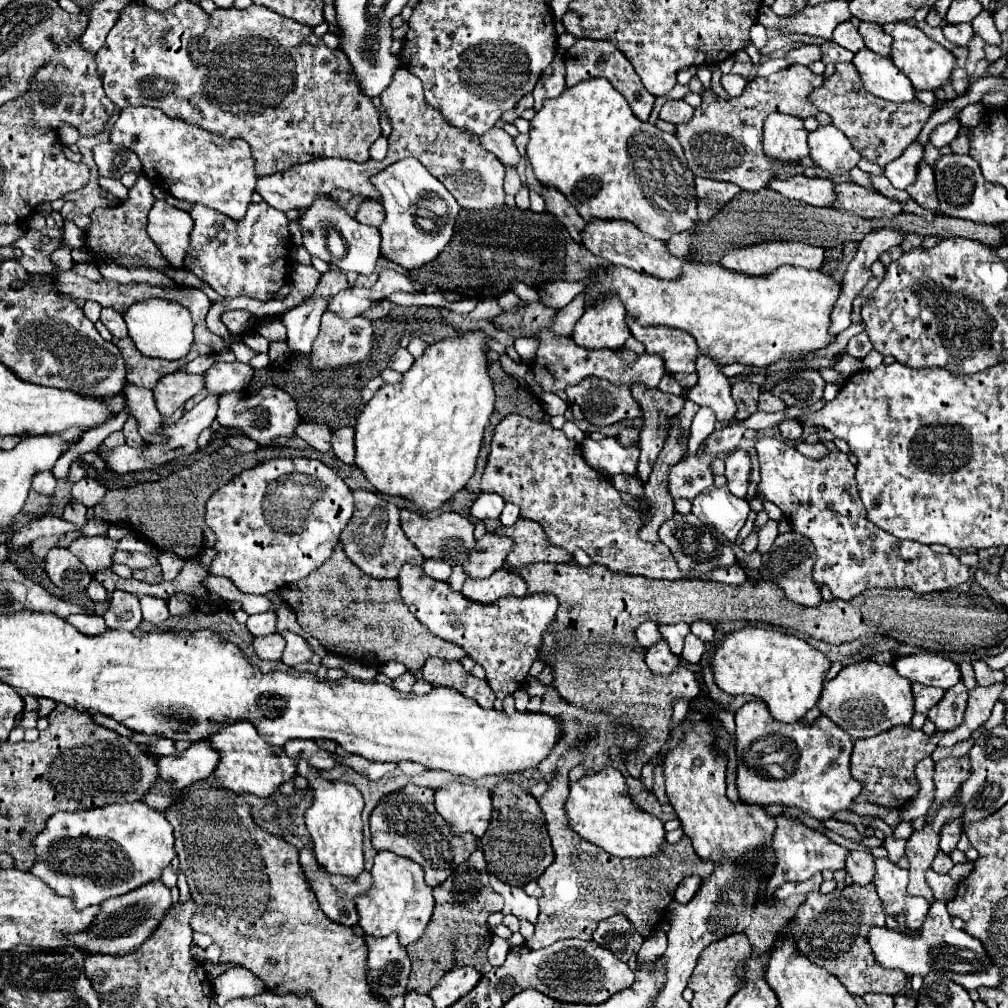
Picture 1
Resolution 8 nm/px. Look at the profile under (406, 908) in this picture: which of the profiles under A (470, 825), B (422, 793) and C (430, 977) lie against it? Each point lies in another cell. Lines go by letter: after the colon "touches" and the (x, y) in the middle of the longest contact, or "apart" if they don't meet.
A: apart
B: touches (411, 860)
C: touches (428, 922)

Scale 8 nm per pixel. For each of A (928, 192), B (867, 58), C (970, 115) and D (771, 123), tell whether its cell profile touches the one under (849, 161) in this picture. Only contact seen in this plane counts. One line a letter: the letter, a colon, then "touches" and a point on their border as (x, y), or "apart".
A: apart
B: apart
C: apart
D: touches (808, 144)

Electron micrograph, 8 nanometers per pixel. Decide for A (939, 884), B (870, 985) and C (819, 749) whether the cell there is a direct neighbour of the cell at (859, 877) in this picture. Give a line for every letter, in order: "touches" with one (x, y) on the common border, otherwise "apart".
A: apart
B: touches (862, 884)
C: apart

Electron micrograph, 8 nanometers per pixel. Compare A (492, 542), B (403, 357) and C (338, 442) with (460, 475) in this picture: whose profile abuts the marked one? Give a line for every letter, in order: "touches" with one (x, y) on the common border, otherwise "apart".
A: apart
B: touches (410, 366)
C: touches (354, 445)

